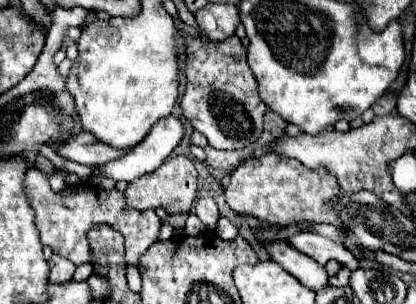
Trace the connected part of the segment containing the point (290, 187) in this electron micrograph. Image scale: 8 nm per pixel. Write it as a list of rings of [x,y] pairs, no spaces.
[[[275,151],[263,153],[259,157],[249,157],[247,161],[243,161],[233,173],[231,173],[231,183],[225,189],[225,199],[227,205],[241,215],[251,215],[259,221],[267,221],[275,227],[289,227],[289,225],[297,225],[303,221],[309,223],[331,223],[337,227],[341,225],[341,219],[337,217],[337,213],[333,213],[331,209],[331,201],[337,199],[341,195],[341,189],[337,185],[337,179],[331,173],[325,173],[323,169],[307,169],[305,165],[301,165],[297,159],[289,159],[289,157],[281,157]]]

